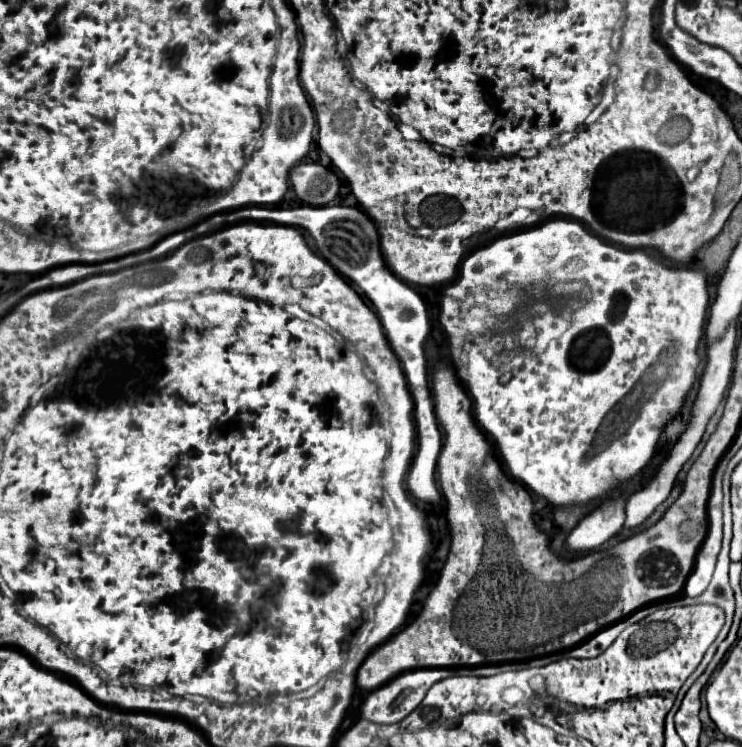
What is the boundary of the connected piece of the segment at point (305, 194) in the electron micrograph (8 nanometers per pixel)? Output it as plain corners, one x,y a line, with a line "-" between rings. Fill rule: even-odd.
298,164
290,170
290,182
296,196
310,204
322,206
334,200
338,194
338,178
330,168
320,164

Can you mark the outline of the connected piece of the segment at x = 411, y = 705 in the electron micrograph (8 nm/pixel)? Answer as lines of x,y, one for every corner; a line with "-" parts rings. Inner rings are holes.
506,664
482,666
482,668
424,668
424,670
404,672
402,676
396,676
394,680
380,686
378,690
374,690
366,698
366,702
362,706
362,716
370,722
376,722
376,724
394,724
394,722
404,720
424,700
428,688
438,680
444,680
444,678
450,678
450,676
490,676
490,674
498,674
498,672
504,672
504,670
506,670

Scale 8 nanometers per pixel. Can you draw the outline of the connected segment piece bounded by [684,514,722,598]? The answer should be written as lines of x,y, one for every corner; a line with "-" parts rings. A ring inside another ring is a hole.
708,514
708,536
698,552
698,558
696,558
696,566
684,586
684,594
694,598
694,596
700,596
708,584
710,584
710,578
712,578
712,572
714,572
714,566
716,566
716,556
720,552
720,542
722,542
722,514

